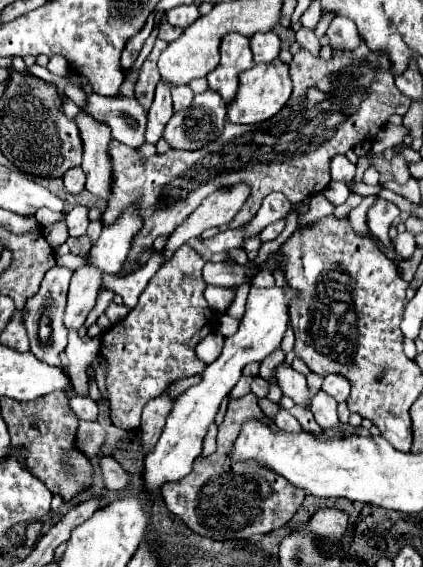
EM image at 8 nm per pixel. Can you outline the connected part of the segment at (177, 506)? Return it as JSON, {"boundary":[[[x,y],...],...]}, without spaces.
{"boundary":[[[253,393],[239,399],[231,399],[225,419],[219,425],[217,451],[209,457],[197,457],[191,475],[187,475],[185,479],[165,483],[165,487],[161,487],[169,511],[181,517],[197,535],[231,541],[249,539],[251,535],[263,535],[287,525],[293,519],[299,505],[303,503],[305,493],[293,487],[291,483],[285,483],[281,475],[273,475],[273,471],[267,473],[265,469],[253,463],[241,465],[229,463],[229,459],[225,459],[225,451],[229,451],[229,443],[233,443],[233,439],[237,437],[243,419],[251,419],[257,415],[267,419],[261,413],[257,397]]]}

